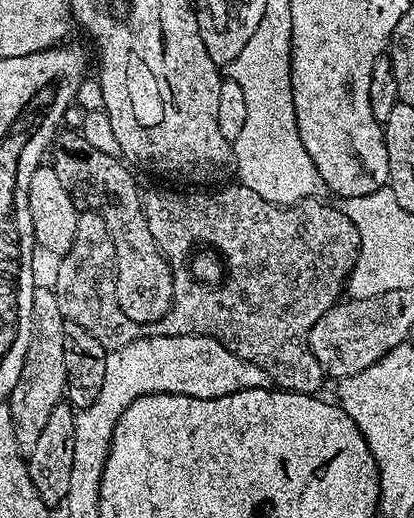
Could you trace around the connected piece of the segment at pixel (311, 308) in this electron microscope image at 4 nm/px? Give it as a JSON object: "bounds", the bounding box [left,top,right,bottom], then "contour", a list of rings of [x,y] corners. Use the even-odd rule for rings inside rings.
{"bounds":[54,184,360,394],"contour":[[[239,184],[221,185],[219,188],[209,189],[207,192],[192,192],[196,194],[183,194],[180,190],[152,190],[143,195],[142,205],[144,215],[146,216],[146,224],[150,228],[150,236],[154,236],[154,240],[158,244],[158,248],[164,253],[164,259],[172,266],[172,279],[174,280],[174,292],[172,293],[172,303],[166,312],[166,316],[162,316],[157,322],[148,322],[144,326],[140,326],[134,320],[130,320],[130,316],[126,316],[126,312],[122,312],[122,308],[118,308],[118,300],[116,299],[116,253],[114,252],[114,244],[108,235],[106,228],[106,220],[102,220],[102,216],[98,216],[89,210],[81,210],[78,213],[78,228],[74,232],[74,244],[70,246],[70,252],[66,252],[59,259],[60,262],[56,266],[56,283],[54,289],[56,291],[56,299],[58,300],[58,308],[62,308],[62,316],[65,320],[78,324],[84,328],[86,332],[90,332],[90,336],[94,336],[94,340],[98,340],[98,344],[102,344],[105,350],[117,350],[126,344],[130,344],[139,338],[157,338],[158,336],[190,336],[197,334],[198,336],[206,336],[218,340],[218,344],[222,344],[222,348],[226,348],[230,352],[234,352],[234,356],[238,356],[242,360],[250,360],[250,364],[258,364],[258,368],[262,368],[262,372],[266,372],[266,376],[270,376],[272,386],[282,390],[293,390],[296,394],[316,394],[319,386],[326,382],[324,369],[318,364],[318,360],[310,352],[308,347],[308,334],[311,332],[311,326],[318,321],[321,316],[327,312],[333,305],[339,302],[346,290],[348,275],[351,274],[356,257],[360,254],[360,237],[354,228],[354,224],[346,217],[343,209],[339,205],[327,206],[326,203],[320,202],[319,197],[301,198],[299,202],[294,202],[290,206],[280,206],[277,202],[270,200],[262,200],[262,196],[258,196],[258,192],[250,192],[250,188]],[[200,248],[211,248],[220,256],[223,263],[223,269],[226,273],[223,275],[222,284],[215,288],[205,286],[196,281],[192,277],[190,269],[190,259],[194,251]]]}

